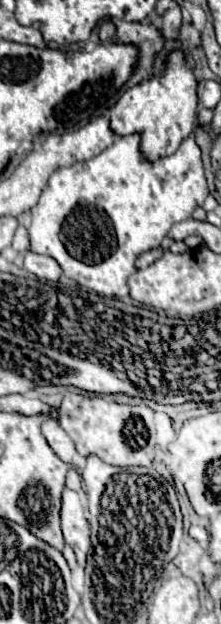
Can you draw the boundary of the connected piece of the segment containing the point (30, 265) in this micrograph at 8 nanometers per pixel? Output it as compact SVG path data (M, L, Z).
M27 252L25 254L25 268L31 274L35 274L39 280L57 282L59 276L61 276L61 268L53 258L41 256L41 254L35 254L35 252Z

